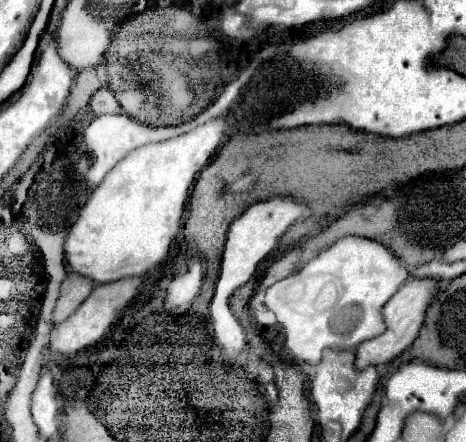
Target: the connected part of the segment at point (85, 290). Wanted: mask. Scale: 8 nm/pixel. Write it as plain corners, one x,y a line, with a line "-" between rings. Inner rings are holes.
70,272
60,286
60,296
58,296
56,308
52,312
52,322
60,324
62,320
66,320
80,306
80,302
84,302
84,298
88,298
92,288
94,288
94,282

